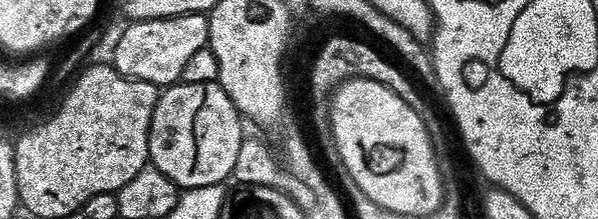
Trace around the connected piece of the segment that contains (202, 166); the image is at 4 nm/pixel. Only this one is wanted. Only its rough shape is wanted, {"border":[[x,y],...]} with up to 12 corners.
{"border":[[219,83],[171,85],[151,167],[181,190],[223,185],[246,137]]}

